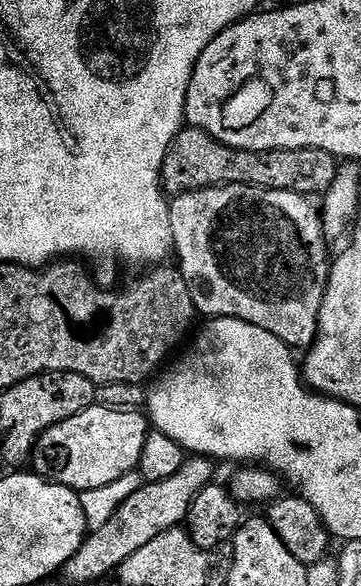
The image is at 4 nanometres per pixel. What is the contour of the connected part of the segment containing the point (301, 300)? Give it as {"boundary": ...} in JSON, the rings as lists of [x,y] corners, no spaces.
{"boundary":[[[228,183],[224,187],[203,187],[197,191],[187,191],[175,196],[170,203],[170,229],[174,229],[174,255],[186,285],[190,289],[190,297],[194,301],[197,312],[201,316],[221,319],[234,317],[242,321],[250,321],[250,325],[258,325],[258,329],[266,329],[266,333],[274,333],[278,341],[293,349],[307,349],[316,340],[316,331],[320,327],[320,310],[324,294],[328,288],[330,270],[329,240],[324,238],[324,221],[319,210],[311,207],[305,196],[296,191],[271,191],[265,187],[251,187],[245,183]]]}

